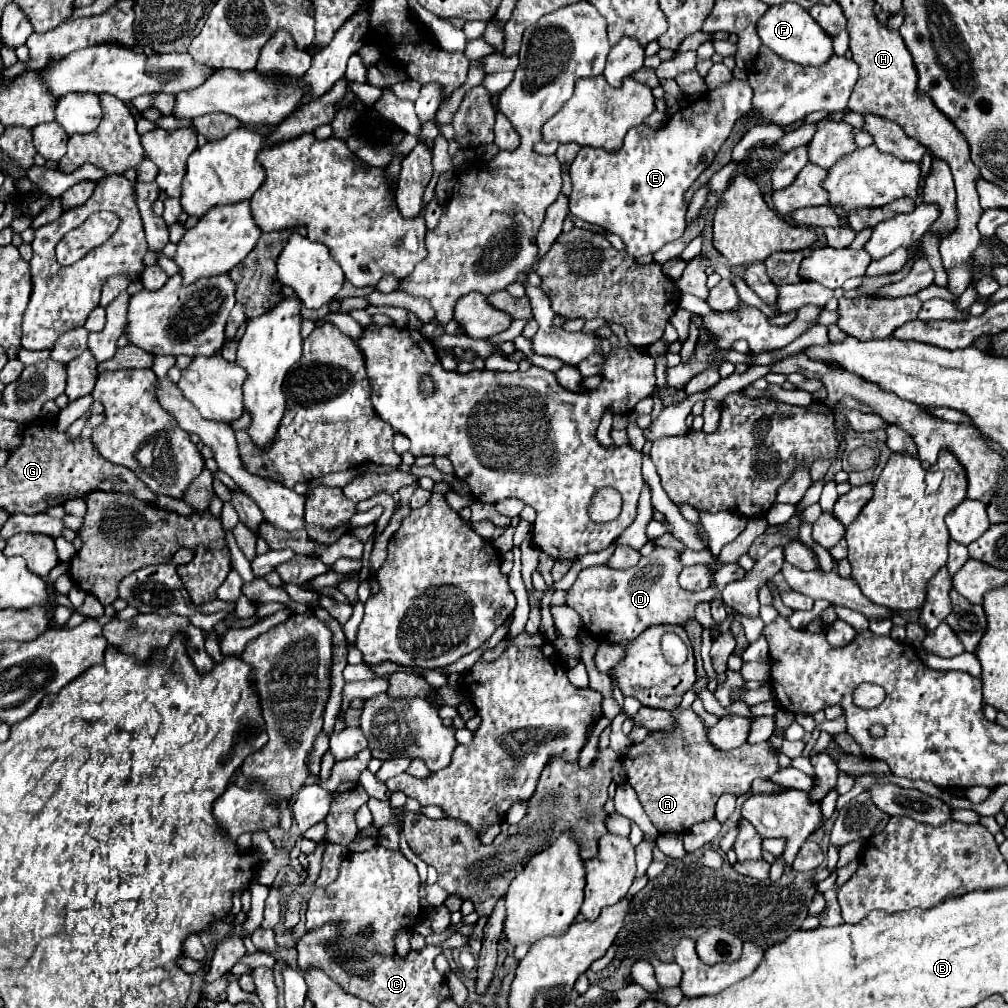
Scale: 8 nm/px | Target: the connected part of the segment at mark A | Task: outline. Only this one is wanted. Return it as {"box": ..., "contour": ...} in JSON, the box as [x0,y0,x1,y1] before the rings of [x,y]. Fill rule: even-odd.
{"box":[623,708,777,834],"contour":[[[679,708],[673,710],[673,716],[677,718],[677,730],[673,734],[667,732],[651,732],[645,742],[633,746],[637,748],[637,754],[625,754],[623,766],[627,770],[627,782],[635,788],[639,802],[643,810],[647,812],[649,820],[661,834],[683,834],[693,824],[699,824],[703,820],[711,820],[715,814],[715,804],[723,792],[731,792],[735,796],[745,794],[753,780],[757,778],[769,778],[777,768],[777,752],[769,746],[769,742],[761,744],[745,744],[733,752],[721,752],[713,746],[709,746],[707,740],[707,728],[705,724],[693,714],[693,710],[681,712]]]}

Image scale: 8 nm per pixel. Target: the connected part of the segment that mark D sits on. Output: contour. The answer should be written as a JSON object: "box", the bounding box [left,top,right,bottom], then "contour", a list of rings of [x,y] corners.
{"box":[567,546,746,644],"contour":[[[655,546],[651,556],[641,556],[639,564],[629,570],[611,570],[609,566],[583,568],[567,592],[567,606],[571,606],[583,622],[583,628],[593,634],[599,642],[623,644],[637,638],[643,630],[655,624],[685,626],[687,620],[695,618],[695,608],[701,602],[713,602],[717,592],[721,593],[730,582],[740,580],[746,571],[737,563],[729,563],[717,570],[713,584],[700,592],[681,590],[677,576],[681,574],[681,554]]]}

